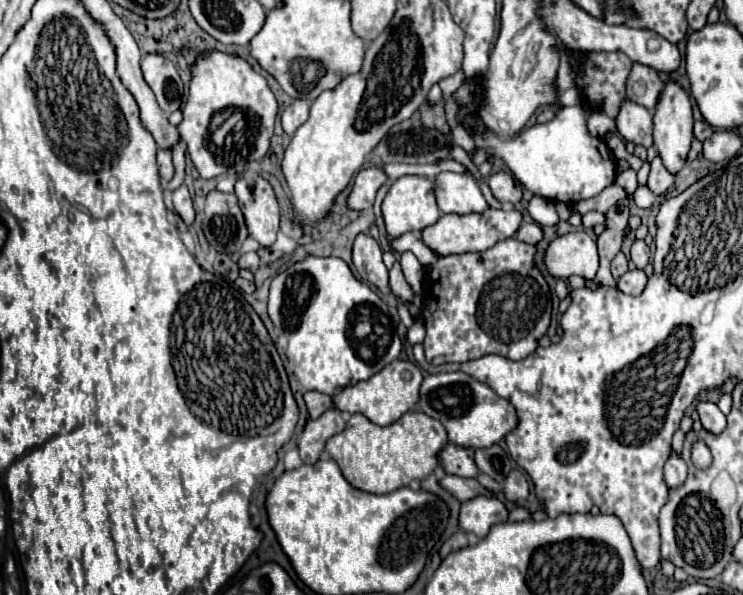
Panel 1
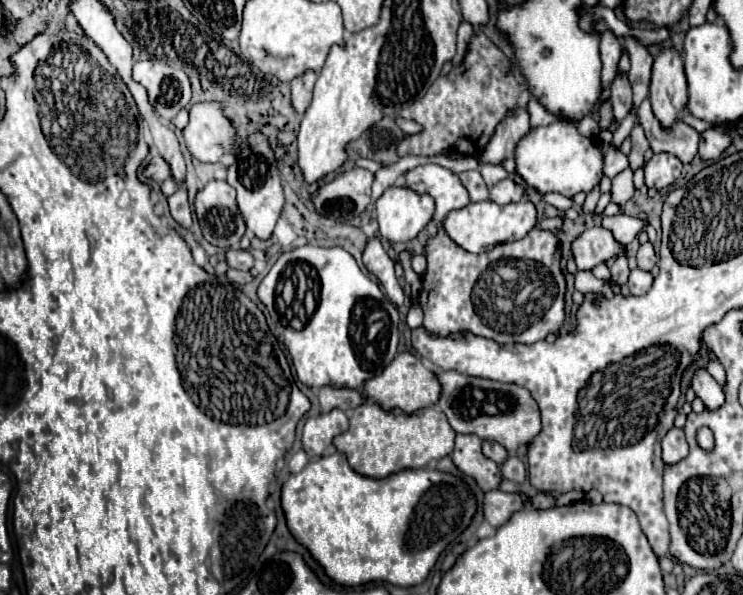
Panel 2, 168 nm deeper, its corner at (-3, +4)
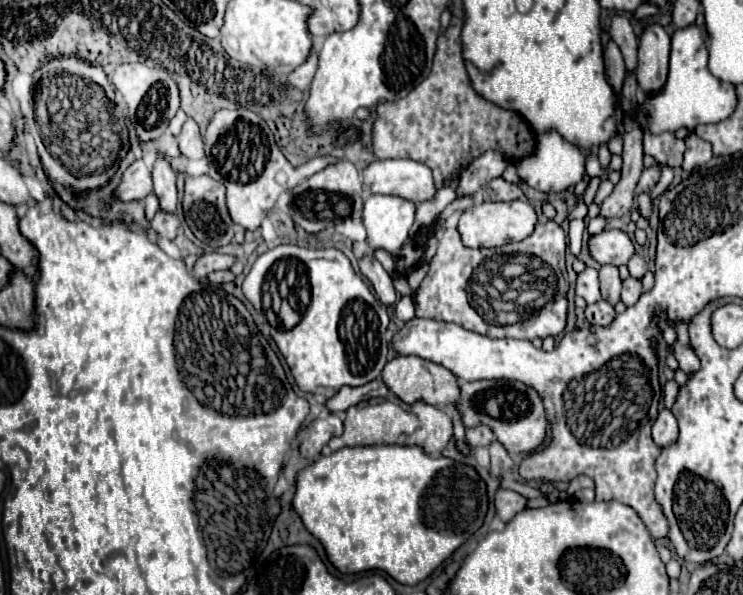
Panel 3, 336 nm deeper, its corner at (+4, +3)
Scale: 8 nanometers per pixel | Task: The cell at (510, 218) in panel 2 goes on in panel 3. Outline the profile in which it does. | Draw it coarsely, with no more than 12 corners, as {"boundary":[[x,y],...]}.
{"boundary":[[528,200],[480,202],[462,212],[468,248],[520,242],[534,232]]}

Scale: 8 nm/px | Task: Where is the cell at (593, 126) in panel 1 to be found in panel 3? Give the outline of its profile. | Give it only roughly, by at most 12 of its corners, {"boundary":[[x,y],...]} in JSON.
{"boundary":[[594,154],[586,160],[586,174],[590,178],[604,178],[606,172]]}

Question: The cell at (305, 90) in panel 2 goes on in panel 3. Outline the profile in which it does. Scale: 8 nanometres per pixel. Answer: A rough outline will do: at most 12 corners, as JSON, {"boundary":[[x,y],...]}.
{"boundary":[[316,48],[288,74],[290,84],[308,90],[318,64]]}

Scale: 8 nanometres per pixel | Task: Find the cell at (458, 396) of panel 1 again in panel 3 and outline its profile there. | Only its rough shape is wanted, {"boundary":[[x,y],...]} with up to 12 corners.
{"boundary":[[460,380],[464,426],[486,424],[510,454],[548,430],[538,392],[514,380]]}

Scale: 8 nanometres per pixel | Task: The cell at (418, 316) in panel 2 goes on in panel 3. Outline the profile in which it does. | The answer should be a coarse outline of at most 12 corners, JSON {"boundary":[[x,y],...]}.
{"boundary":[[402,296],[396,304],[396,316],[408,322],[414,314],[412,296]]}

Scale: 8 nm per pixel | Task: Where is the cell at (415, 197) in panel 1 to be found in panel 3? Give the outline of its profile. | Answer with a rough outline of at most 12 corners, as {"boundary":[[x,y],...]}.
{"boundary":[[372,194],[362,222],[368,244],[396,254],[408,240],[416,206]]}

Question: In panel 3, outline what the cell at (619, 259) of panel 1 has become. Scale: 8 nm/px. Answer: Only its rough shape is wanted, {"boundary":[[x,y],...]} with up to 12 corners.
{"boundary":[[616,266],[600,268],[600,294],[612,306],[620,300]]}

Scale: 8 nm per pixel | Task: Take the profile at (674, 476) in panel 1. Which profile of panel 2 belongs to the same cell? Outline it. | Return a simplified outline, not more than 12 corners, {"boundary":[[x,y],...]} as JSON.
{"boundary":[[673,427],[663,439],[663,461],[675,465],[687,457],[683,429]]}

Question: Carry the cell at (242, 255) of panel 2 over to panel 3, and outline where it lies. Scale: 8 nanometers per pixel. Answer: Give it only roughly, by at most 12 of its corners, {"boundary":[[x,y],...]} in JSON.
{"boundary":[[204,252],[196,264],[196,278],[214,270],[228,270],[234,256]]}

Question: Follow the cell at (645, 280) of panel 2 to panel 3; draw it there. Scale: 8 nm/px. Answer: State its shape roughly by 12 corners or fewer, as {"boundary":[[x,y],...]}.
{"boundary":[[640,280],[622,282],[622,302],[632,306],[642,296]]}

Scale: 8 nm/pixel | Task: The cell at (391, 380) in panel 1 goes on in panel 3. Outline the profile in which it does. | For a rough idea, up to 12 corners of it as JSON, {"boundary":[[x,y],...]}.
{"boundary":[[396,356],[382,380],[406,404],[456,404],[458,378],[418,356]]}

